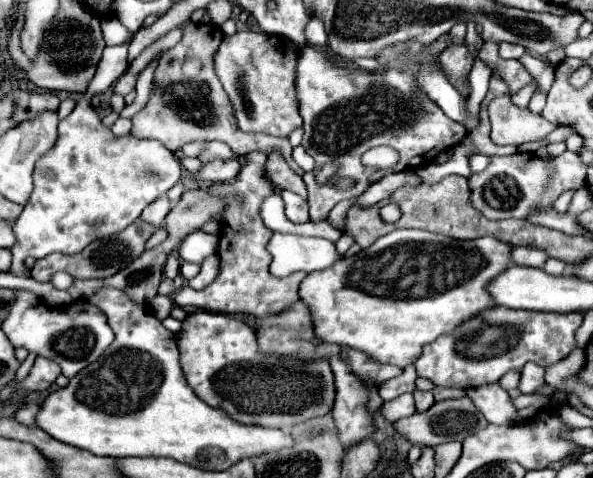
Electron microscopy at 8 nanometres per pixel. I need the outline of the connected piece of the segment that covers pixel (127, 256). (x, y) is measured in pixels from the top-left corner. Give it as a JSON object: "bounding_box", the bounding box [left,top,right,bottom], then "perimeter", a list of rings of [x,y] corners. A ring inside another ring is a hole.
{"bounding_box":[30,219,162,281],"perimeter":[[[136,219],[132,225],[128,225],[128,229],[112,235],[112,237],[104,237],[100,241],[94,241],[92,245],[88,245],[86,249],[82,249],[80,253],[76,255],[64,255],[64,253],[52,253],[48,257],[42,257],[42,259],[36,259],[34,267],[30,269],[30,275],[36,279],[36,281],[50,281],[54,273],[58,271],[66,271],[70,273],[72,277],[76,279],[102,279],[102,277],[110,277],[114,273],[118,273],[120,269],[128,267],[136,257],[140,257],[144,253],[144,245],[146,241],[152,237],[154,231],[162,229],[156,227],[156,225],[150,225],[142,219]]]}

